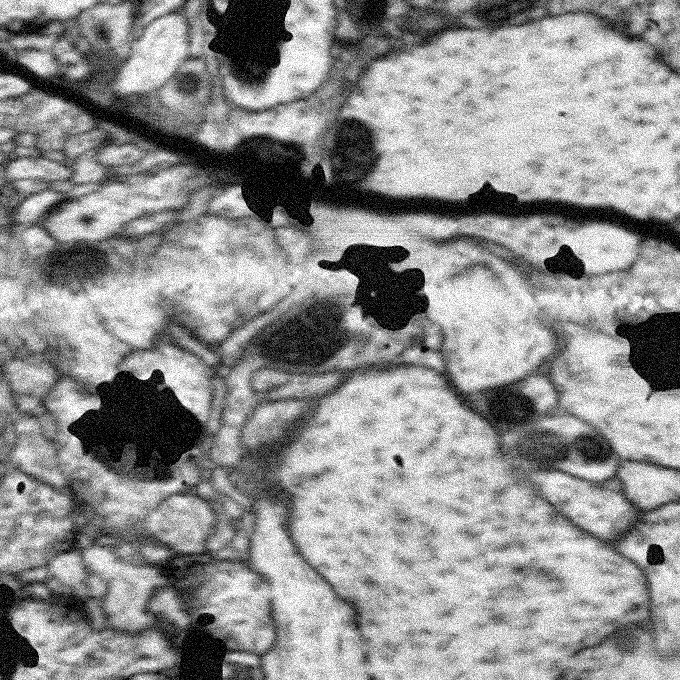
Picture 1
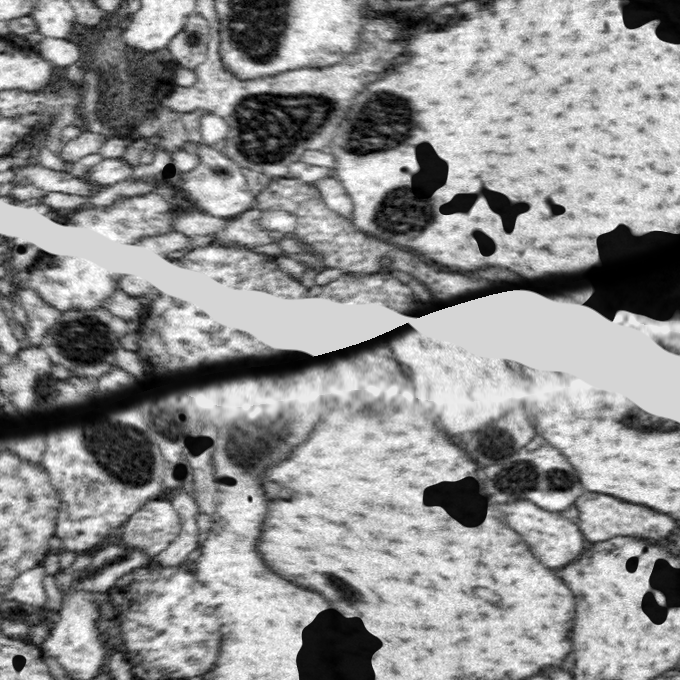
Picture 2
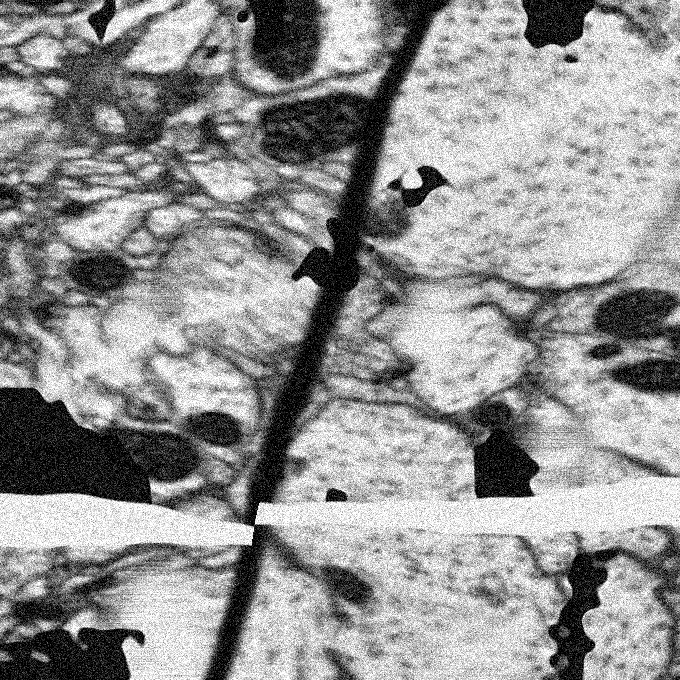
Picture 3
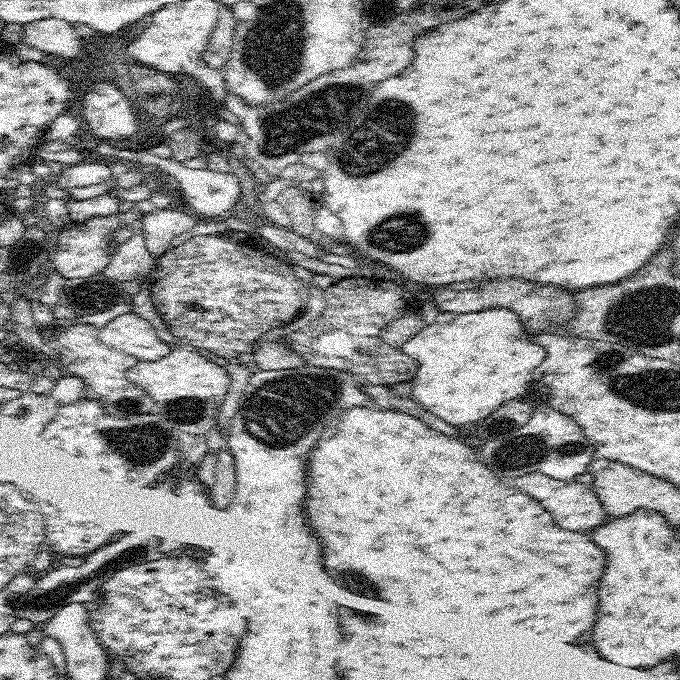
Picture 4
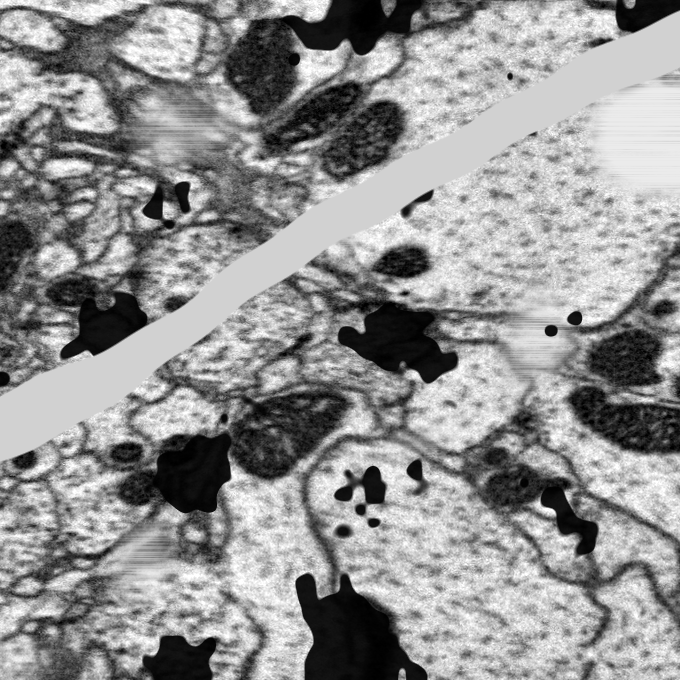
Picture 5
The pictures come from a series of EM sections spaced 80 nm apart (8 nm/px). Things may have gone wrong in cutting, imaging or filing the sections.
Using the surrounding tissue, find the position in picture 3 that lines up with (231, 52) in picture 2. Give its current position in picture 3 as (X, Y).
(259, 60)

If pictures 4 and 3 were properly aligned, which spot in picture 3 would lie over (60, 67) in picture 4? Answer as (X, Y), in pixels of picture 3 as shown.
(49, 86)

